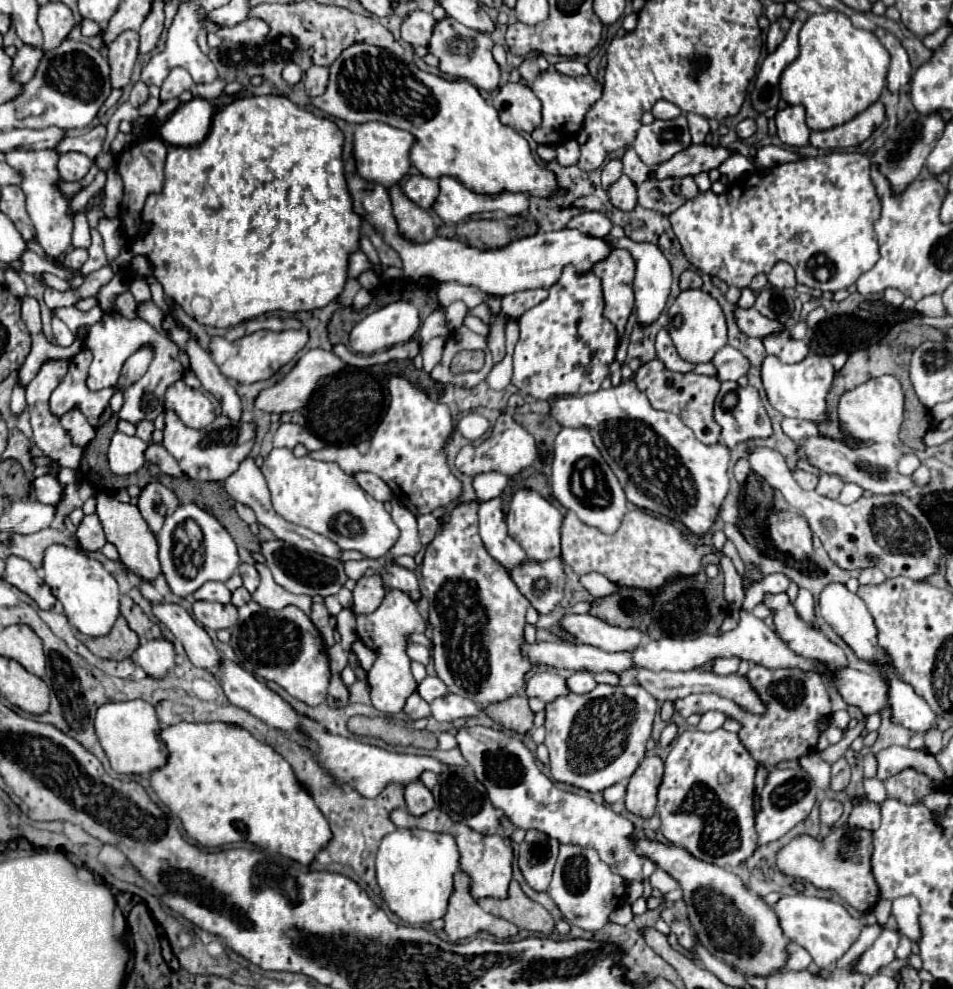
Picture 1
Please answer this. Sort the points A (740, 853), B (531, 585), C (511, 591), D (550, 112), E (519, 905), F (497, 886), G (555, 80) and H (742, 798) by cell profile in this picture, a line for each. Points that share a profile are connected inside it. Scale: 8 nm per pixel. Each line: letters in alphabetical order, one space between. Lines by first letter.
A H
B
C
D G
E
F

